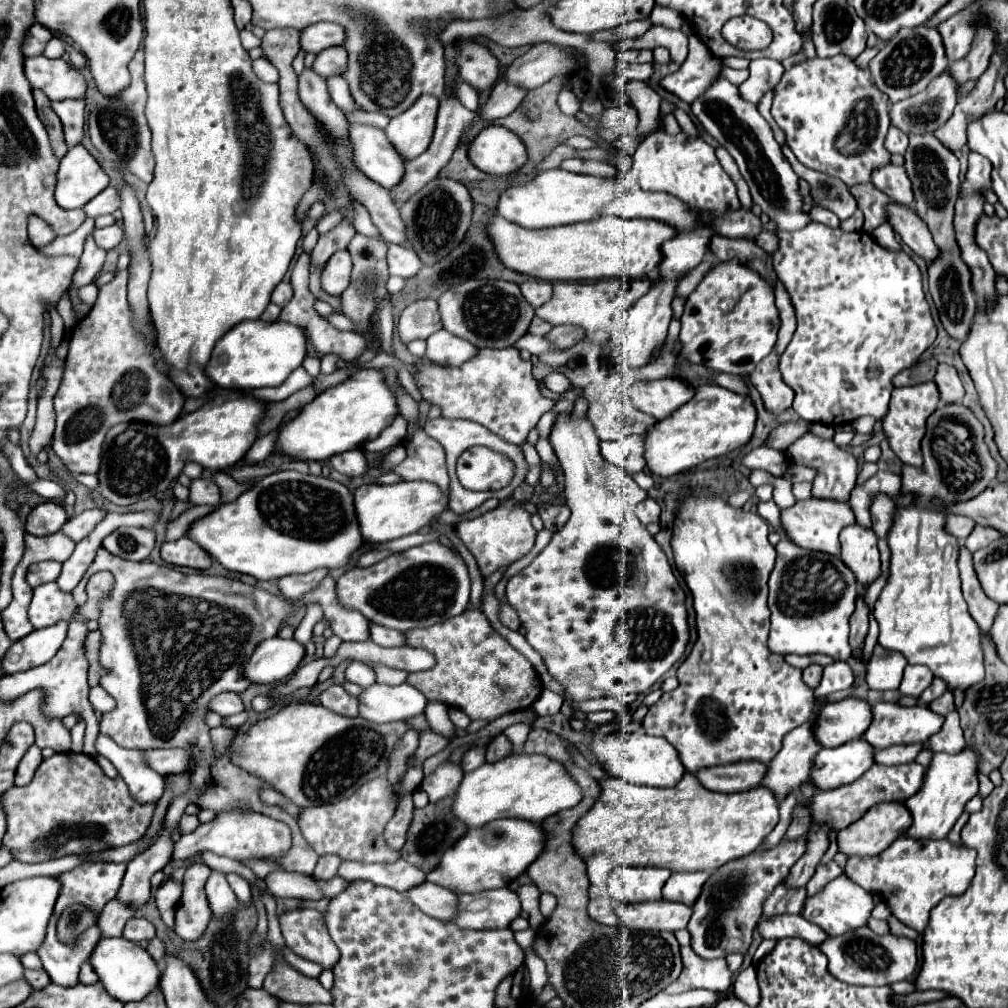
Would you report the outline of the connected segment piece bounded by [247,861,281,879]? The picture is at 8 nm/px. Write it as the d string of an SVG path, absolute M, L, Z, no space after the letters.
M251 861L251 863L247 863L253 871L255 871L255 875L257 877L261 877L261 879L265 879L269 873L273 873L273 871L277 871L277 869L281 869L277 863L273 863L273 861Z

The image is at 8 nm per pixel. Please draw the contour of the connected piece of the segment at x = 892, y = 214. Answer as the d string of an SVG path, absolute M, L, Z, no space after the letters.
M889 203L887 205L887 223L893 227L897 235L901 235L903 243L909 245L917 255L921 255L925 261L931 261L937 257L937 245L933 243L933 237L927 229L927 225L919 219L919 215L903 203Z

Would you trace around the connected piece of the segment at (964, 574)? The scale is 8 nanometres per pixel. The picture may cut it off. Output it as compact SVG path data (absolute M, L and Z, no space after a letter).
M963 545L959 551L959 573L961 573L961 589L963 589L963 597L969 605L969 613L975 619L975 623L979 625L979 629L989 631L993 621L995 621L995 613L997 613L997 603L989 601L989 597L985 597L979 581L977 581L977 573L973 569L973 555L971 551Z

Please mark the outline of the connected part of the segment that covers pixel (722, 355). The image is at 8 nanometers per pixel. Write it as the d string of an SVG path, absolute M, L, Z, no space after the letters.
M731 259L713 265L697 289L687 297L679 333L679 341L683 345L681 357L693 365L705 365L713 371L749 375L755 365L771 353L777 341L777 331L779 311L767 281Z

